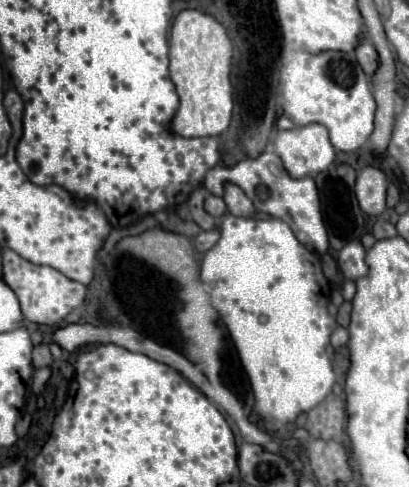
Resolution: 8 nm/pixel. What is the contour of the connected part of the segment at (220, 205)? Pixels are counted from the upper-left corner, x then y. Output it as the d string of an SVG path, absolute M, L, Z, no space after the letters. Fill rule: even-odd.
M209 195L209 197L205 199L205 211L207 211L209 215L213 215L213 217L221 217L221 215L225 215L227 205L225 205L225 201L223 201L221 197Z

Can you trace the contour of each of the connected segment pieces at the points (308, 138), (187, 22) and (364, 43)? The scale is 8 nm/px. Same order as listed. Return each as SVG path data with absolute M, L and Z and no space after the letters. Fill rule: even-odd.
M319 123L277 131L271 149L281 157L287 173L295 179L317 175L335 159L329 133Z
M181 11L171 27L169 73L179 95L179 109L169 121L169 131L181 137L221 137L233 115L233 95L229 83L231 41L223 25L201 11Z
M363 37L361 43L355 47L355 57L357 57L357 61L359 61L359 65L361 65L361 69L363 69L365 73L369 73L369 75L375 73L379 61L377 61L375 47L371 45L371 41L369 41L367 37Z

